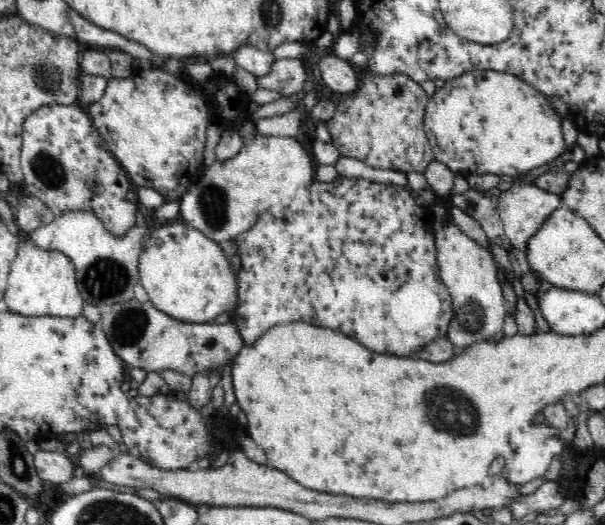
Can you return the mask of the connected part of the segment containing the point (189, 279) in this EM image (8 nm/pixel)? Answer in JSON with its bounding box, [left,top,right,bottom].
[138,221,238,323]

